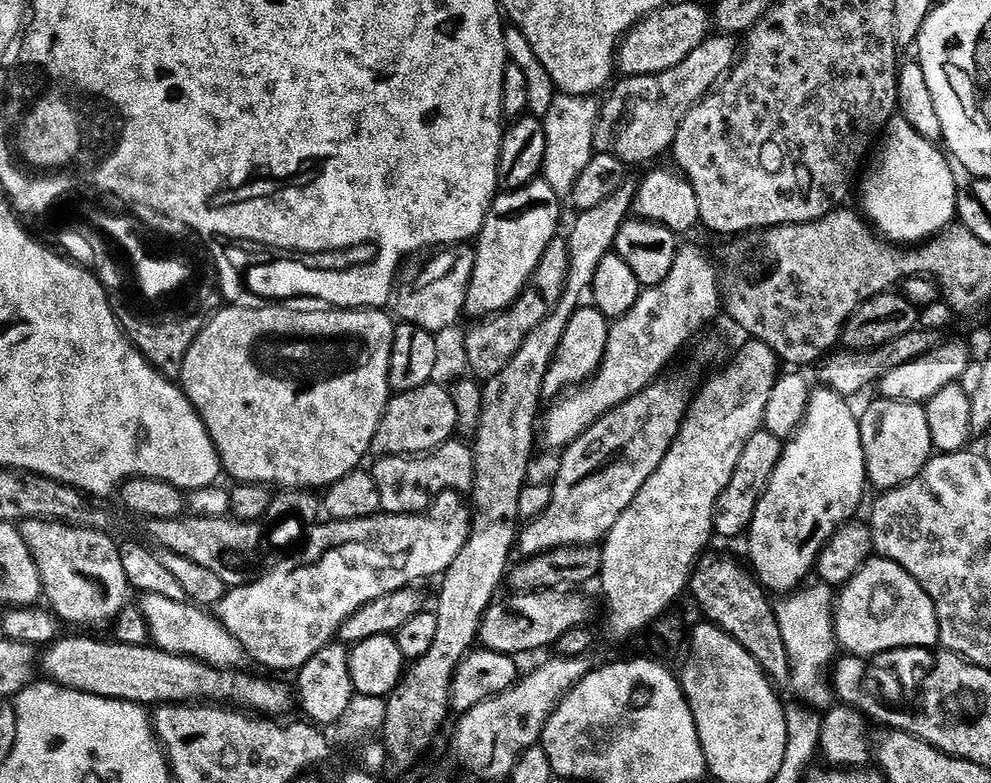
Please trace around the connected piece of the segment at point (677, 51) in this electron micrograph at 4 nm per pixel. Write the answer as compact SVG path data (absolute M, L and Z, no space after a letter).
M678 4L664 8L659 14L651 15L633 28L620 41L618 68L628 78L634 76L659 76L677 68L682 62L692 59L705 47L709 39L710 16L692 4Z

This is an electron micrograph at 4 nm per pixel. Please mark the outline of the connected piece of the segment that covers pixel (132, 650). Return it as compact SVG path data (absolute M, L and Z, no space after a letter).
M84 638L57 639L43 649L44 672L53 685L61 684L64 690L77 688L79 692L89 692L95 696L105 696L111 700L129 700L131 704L141 706L163 706L166 704L179 704L181 702L232 702L236 699L241 709L251 710L256 714L263 714L268 718L280 718L288 708L288 696L276 684L266 680L255 680L252 676L239 676L236 670L213 668L200 660L190 657L171 656L170 653L160 652L153 646L136 647L117 642L102 644L96 640Z

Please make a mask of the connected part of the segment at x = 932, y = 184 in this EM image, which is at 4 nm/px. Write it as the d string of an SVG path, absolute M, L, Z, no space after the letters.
M893 115L883 129L882 140L883 136L884 145L864 180L863 215L885 241L893 240L888 241L893 245L919 245L957 219L958 187L953 165L949 157L933 141L922 138L904 116Z

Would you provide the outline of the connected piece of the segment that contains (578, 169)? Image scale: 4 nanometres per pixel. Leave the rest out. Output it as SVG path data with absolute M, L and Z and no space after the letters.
M560 94L557 95L554 106L550 106L550 114L543 117L546 158L542 180L552 187L557 197L567 197L575 187L577 178L593 163L592 147L598 144L598 104L596 108L594 101L595 99L583 96Z

